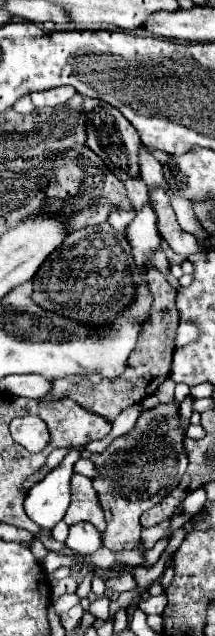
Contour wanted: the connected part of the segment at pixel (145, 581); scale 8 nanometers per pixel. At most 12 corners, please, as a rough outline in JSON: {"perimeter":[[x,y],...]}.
{"perimeter":[[165,555],[155,569],[132,567],[140,594],[165,570]]}

